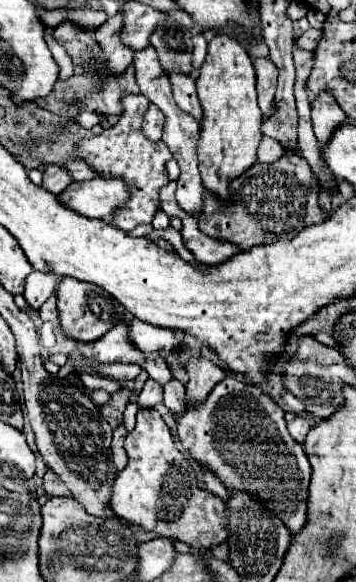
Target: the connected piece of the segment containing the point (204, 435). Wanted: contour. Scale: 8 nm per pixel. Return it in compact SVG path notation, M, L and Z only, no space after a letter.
M227 376L213 388L201 406L187 408L187 412L177 418L177 434L183 448L213 470L227 488L257 496L293 534L297 534L307 520L311 464L303 446L289 436L283 414L285 412L265 396L261 388Z

